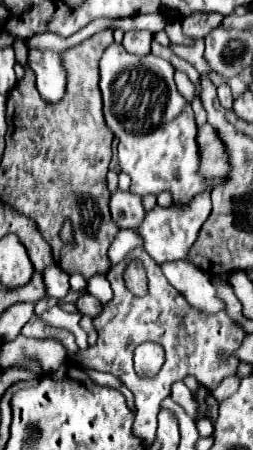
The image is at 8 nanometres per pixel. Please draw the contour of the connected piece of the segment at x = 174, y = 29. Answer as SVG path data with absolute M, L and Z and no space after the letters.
M179 16L171 17L164 30L168 34L171 44L173 45L179 44L189 46L193 44L193 39L183 35Z

